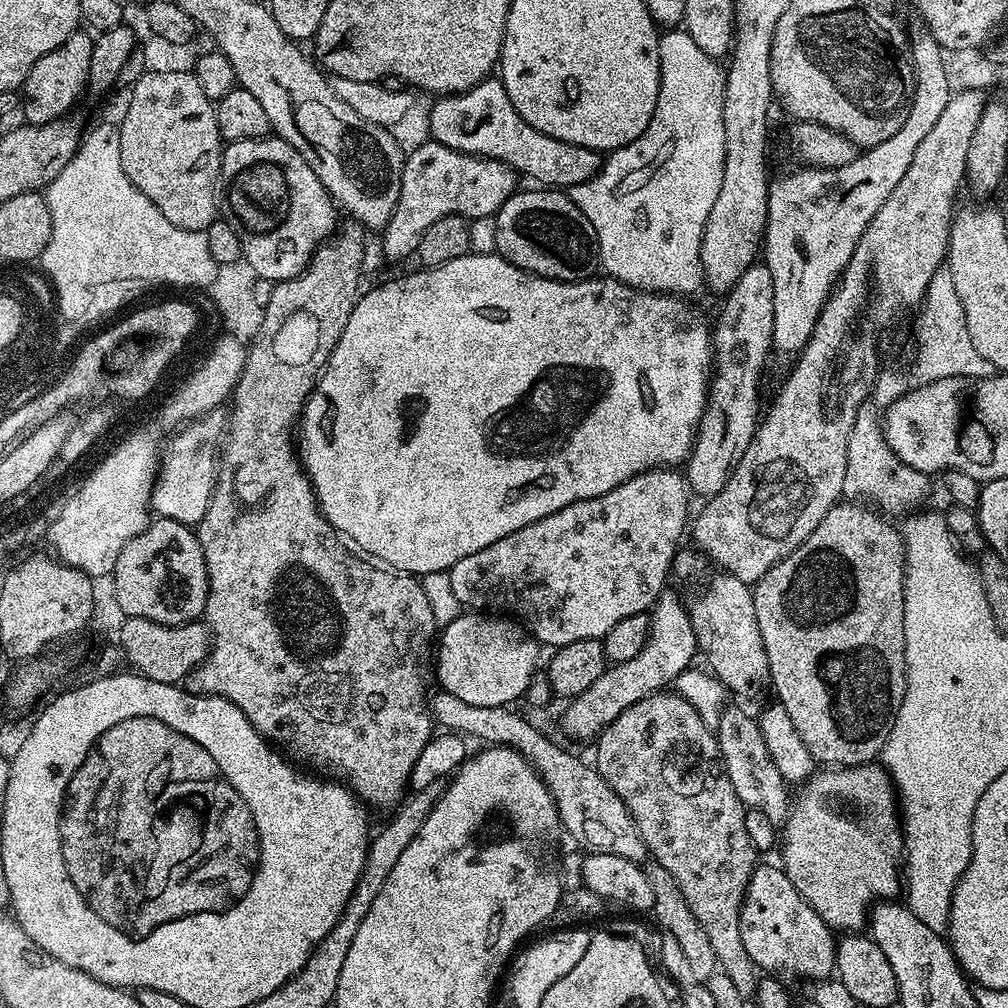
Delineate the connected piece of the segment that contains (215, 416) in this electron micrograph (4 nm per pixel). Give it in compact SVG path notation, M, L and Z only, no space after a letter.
M213 410L205 416L187 421L173 432L176 433L173 434L172 441L165 448L163 445L162 455L158 460L150 508L157 517L195 526L204 517L216 485L218 457L226 435L226 416L223 411Z

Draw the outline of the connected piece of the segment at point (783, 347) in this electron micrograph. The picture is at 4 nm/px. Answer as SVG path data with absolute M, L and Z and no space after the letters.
M914 18L906 24L906 35L912 49L912 69L914 70L914 102L910 114L906 114L906 122L898 130L898 134L886 138L886 142L878 142L874 147L861 151L854 162L837 168L801 167L801 172L788 172L771 181L768 186L768 225L762 237L762 263L770 270L770 278L774 278L774 334L773 349L780 352L799 354L808 345L814 326L822 314L824 304L832 289L836 287L844 267L850 262L858 242L864 237L866 226L882 210L882 202L890 198L890 190L902 182L906 170L910 170L910 162L914 162L914 153L922 143L922 138L930 134L931 128L938 122L942 110L946 110L946 102L954 93L946 82L944 63L940 43L928 29L924 19Z

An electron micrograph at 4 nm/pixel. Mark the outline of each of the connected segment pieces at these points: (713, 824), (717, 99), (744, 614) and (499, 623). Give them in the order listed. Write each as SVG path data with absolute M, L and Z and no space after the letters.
M665 690L639 700L618 714L618 718L600 733L595 744L596 771L632 815L641 841L648 848L648 856L670 870L670 878L678 882L686 906L690 906L694 918L698 918L698 926L706 930L706 938L710 938L719 971L734 982L738 994L755 997L758 969L746 954L746 946L742 946L740 911L752 870L758 864L758 853L750 842L750 834L746 834L744 804L738 794L734 794L734 786L730 786L730 778L724 772L715 731L700 717L698 710L686 702L686 698L675 691Z
M668 30L660 37L660 89L658 102L646 130L634 142L625 148L617 148L615 152L607 153L606 159L601 163L600 170L592 175L586 182L578 182L578 186L567 189L566 194L590 218L590 226L594 226L594 234L600 251L600 268L613 280L621 280L632 288L641 288L644 292L658 292L661 294L688 294L696 292L704 284L704 267L700 251L702 250L702 234L706 226L706 218L710 218L710 209L718 199L718 190L722 190L722 176L724 174L724 159L726 158L726 126L723 122L724 114L724 78L725 69L720 68L721 61L715 56L706 54L694 38L683 30Z
M715 574L704 584L704 589L687 605L690 622L694 626L694 638L699 655L704 656L713 676L723 682L725 689L736 696L756 696L770 684L770 666L766 646L762 646L762 633L758 630L758 618L754 615L752 588L738 578L727 574Z
M461 614L458 618L454 618L454 622L443 625L442 631L438 636L438 643L434 648L434 680L437 680L439 687L445 692L453 692L458 698L462 698L462 702L470 702L470 706L490 706L491 708L502 708L511 705L511 700L516 700L525 695L530 686L530 682L537 675L536 672L536 648L538 644L535 639L515 619L497 618L492 614Z

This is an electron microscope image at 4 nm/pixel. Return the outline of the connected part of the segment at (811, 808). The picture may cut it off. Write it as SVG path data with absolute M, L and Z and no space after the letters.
M869 762L866 764L857 764L854 768L845 768L843 766L832 766L827 770L813 771L808 777L806 783L799 789L800 792L791 797L788 806L788 817L785 818L782 825L782 843L779 845L780 852L779 863L782 865L784 872L794 882L794 890L802 894L802 898L807 902L816 913L826 922L829 928L840 934L856 934L861 931L860 928L869 923L870 909L877 902L888 902L893 898L899 897L902 892L902 857L904 855L904 830L902 827L902 812L898 807L898 796L894 791L894 785L888 771L879 763Z

